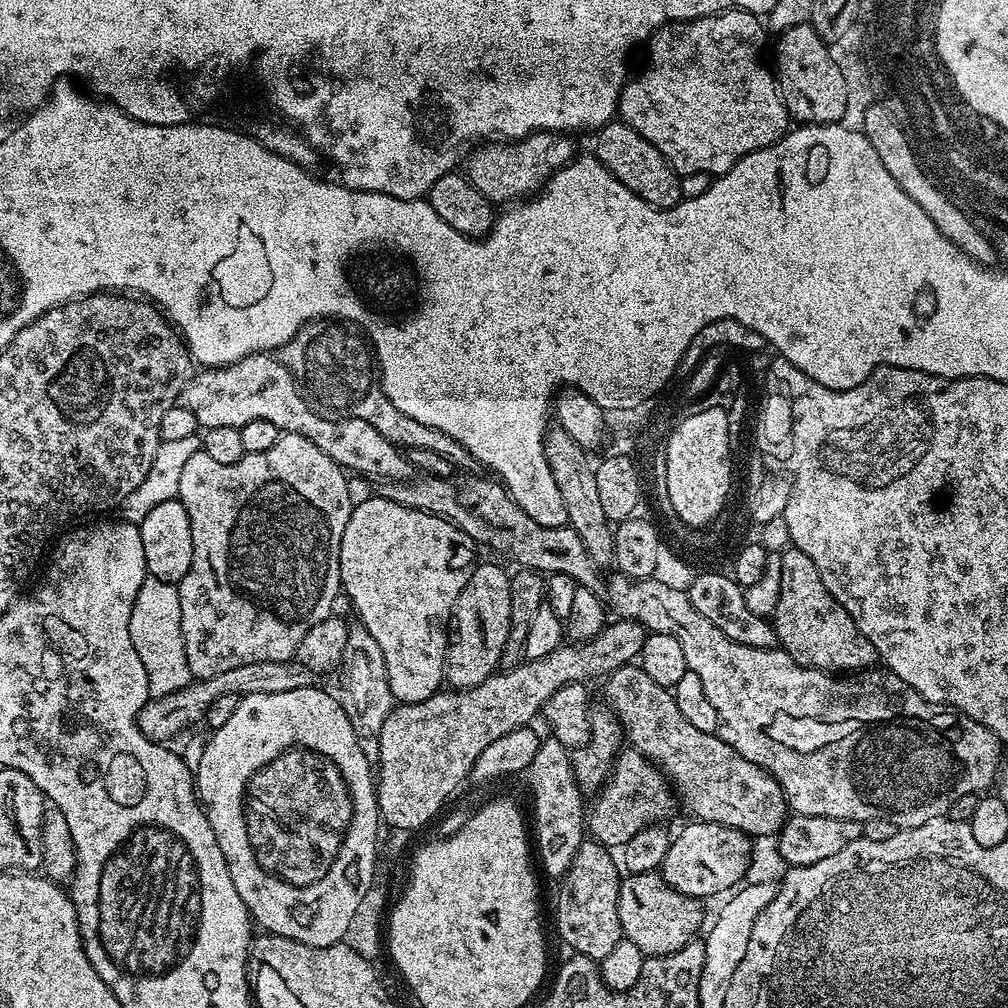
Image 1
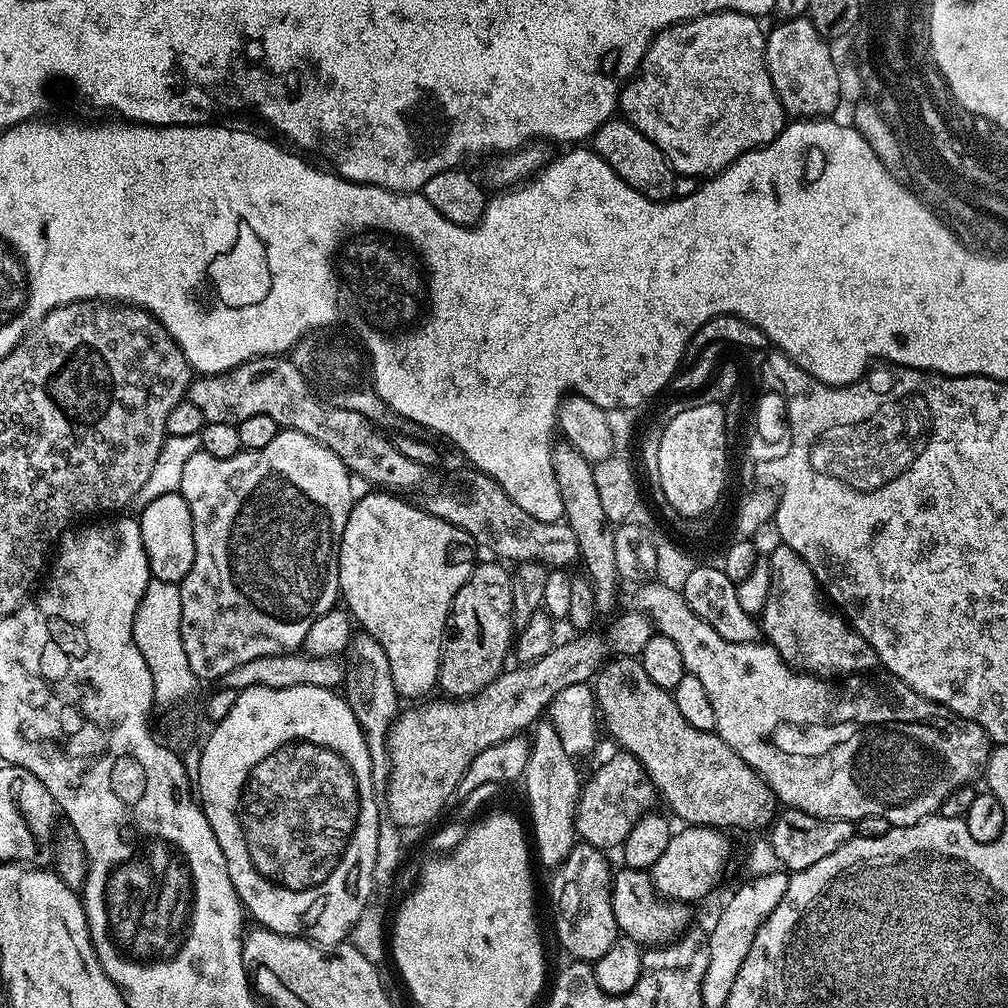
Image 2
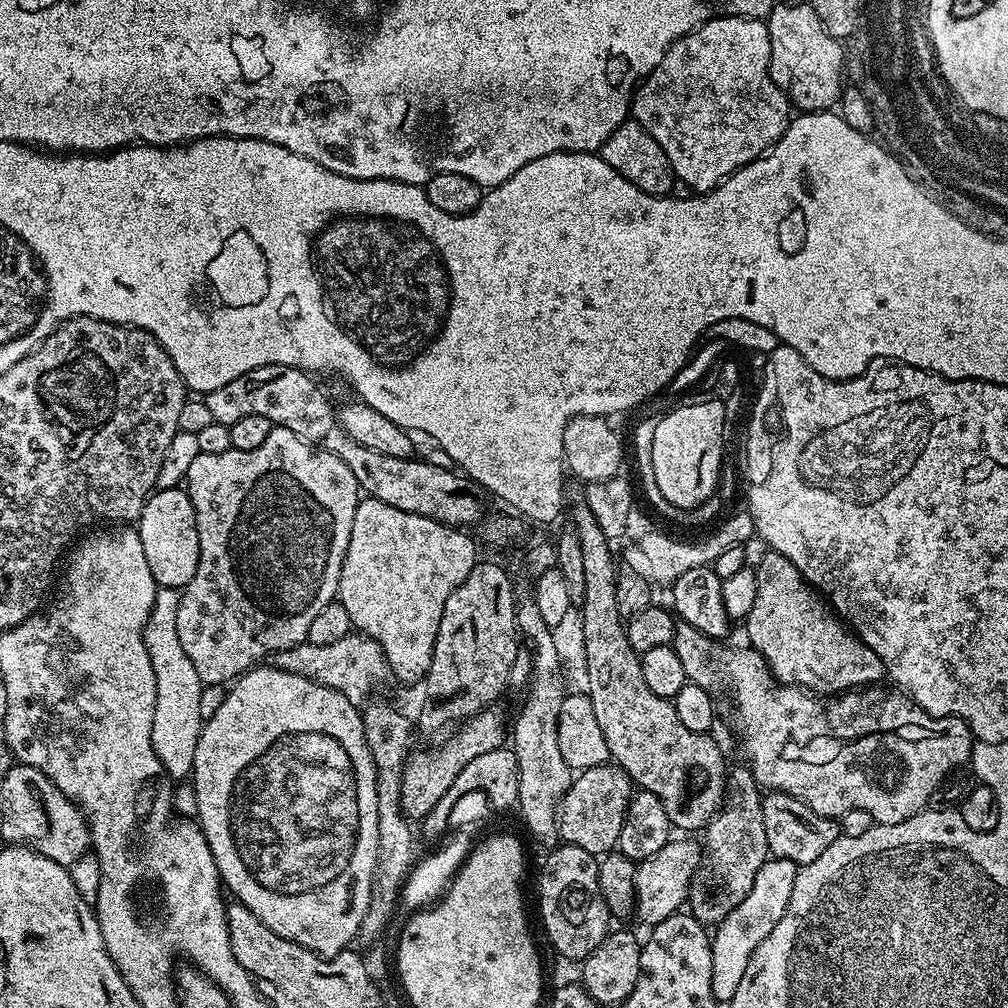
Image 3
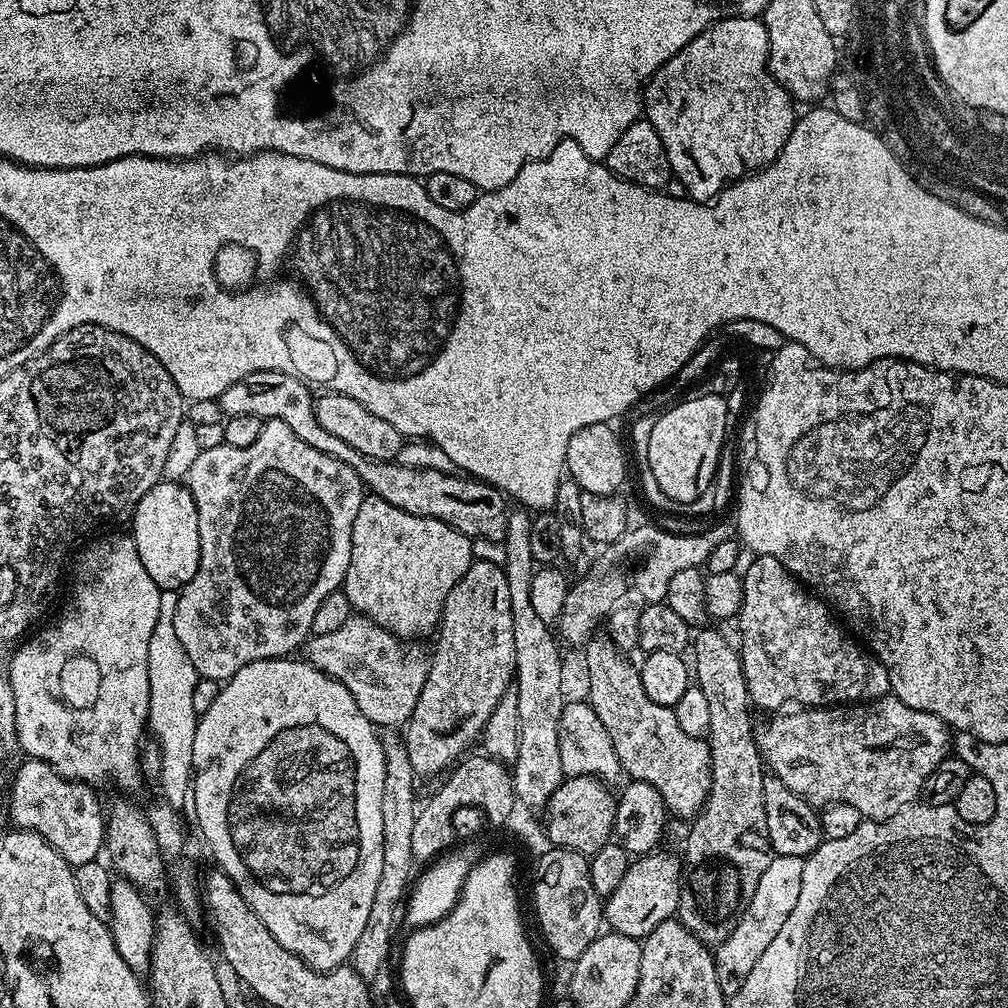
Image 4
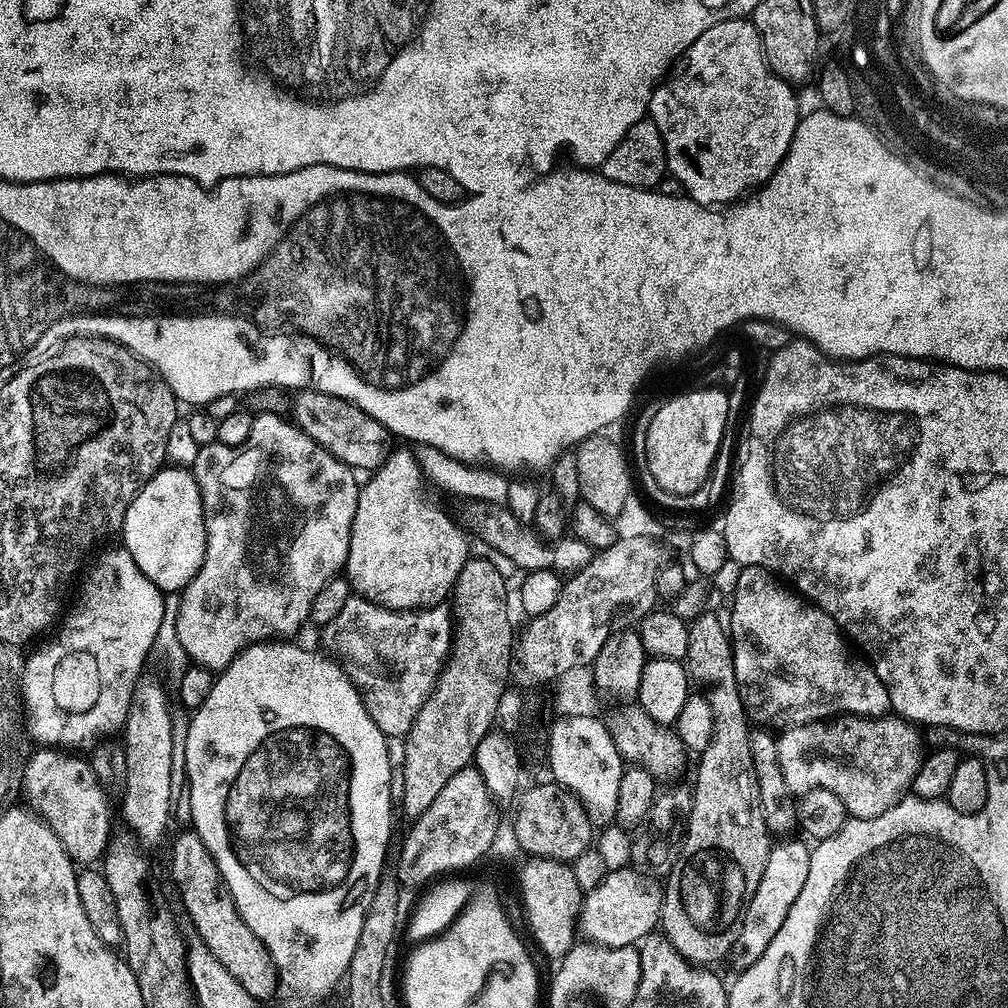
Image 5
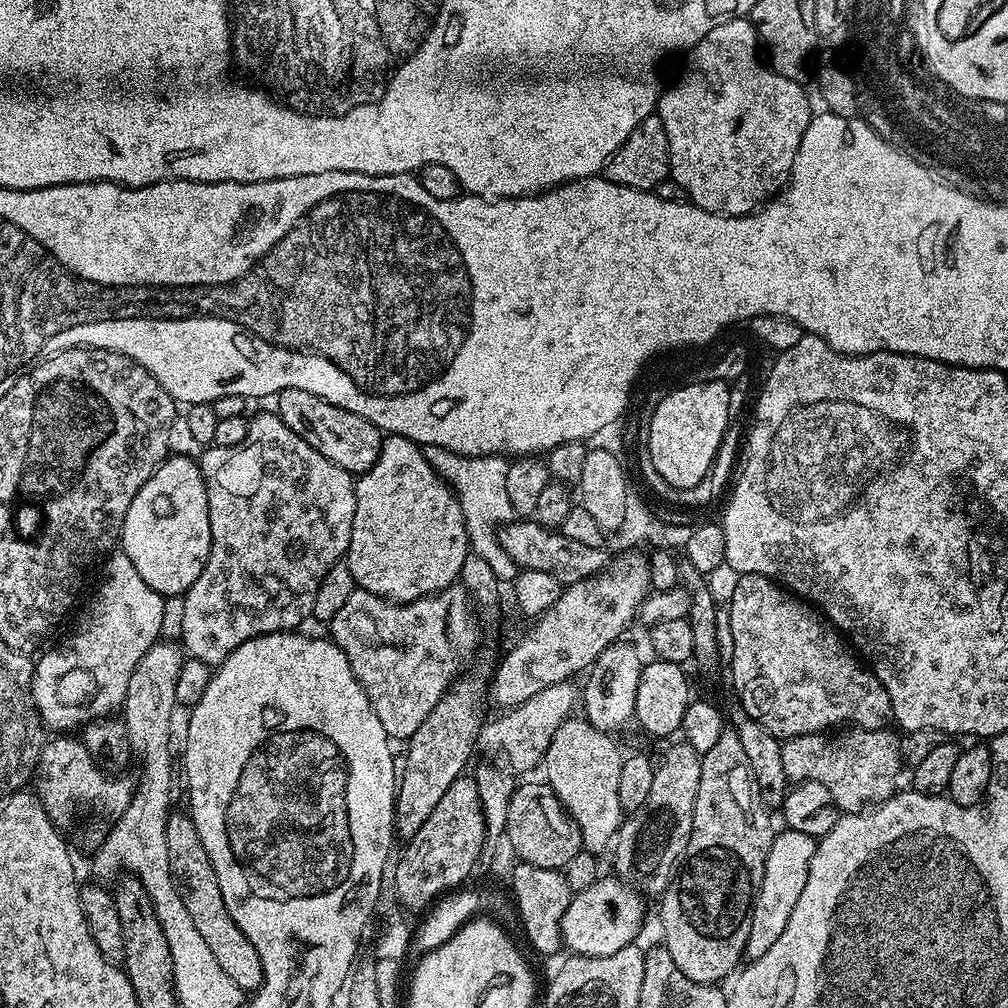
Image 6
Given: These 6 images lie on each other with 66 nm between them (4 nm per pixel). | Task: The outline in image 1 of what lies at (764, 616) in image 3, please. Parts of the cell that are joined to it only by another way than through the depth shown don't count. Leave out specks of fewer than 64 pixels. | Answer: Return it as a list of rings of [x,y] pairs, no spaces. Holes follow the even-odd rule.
[[[791,546],[779,553],[778,563],[780,589],[770,619],[777,645],[782,651],[807,668],[867,670],[873,667],[878,657],[870,638],[858,630],[856,620],[850,618],[850,614],[846,614],[842,605],[832,597],[830,590],[826,590],[822,574],[818,574],[818,566],[814,566],[802,550]]]

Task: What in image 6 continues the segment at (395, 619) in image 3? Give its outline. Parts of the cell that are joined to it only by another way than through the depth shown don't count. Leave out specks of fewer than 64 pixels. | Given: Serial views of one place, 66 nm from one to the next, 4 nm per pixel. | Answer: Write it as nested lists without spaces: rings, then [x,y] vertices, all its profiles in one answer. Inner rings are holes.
[[[385,435],[380,446],[380,457],[370,471],[356,480],[356,509],[346,563],[350,574],[356,579],[357,588],[383,596],[385,600],[408,604],[411,600],[432,596],[457,583],[469,555],[464,512],[460,508],[460,497],[452,485],[431,468],[421,445],[407,440],[405,436]]]

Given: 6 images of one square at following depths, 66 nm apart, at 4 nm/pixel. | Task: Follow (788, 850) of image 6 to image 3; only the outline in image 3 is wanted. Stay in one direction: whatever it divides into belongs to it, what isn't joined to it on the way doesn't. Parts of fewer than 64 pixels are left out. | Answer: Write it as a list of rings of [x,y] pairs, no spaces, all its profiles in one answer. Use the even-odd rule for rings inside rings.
[[[770,858],[758,870],[758,878],[754,878],[754,886],[750,886],[750,894],[726,914],[722,923],[715,925],[711,933],[712,965],[710,966],[710,986],[714,990],[714,998],[727,1002],[734,998],[742,974],[746,974],[746,966],[750,966],[750,958],[754,950],[767,938],[770,930],[778,926],[782,914],[786,914],[786,906],[790,902],[790,893],[794,890],[794,878],[798,866],[789,860]]]

